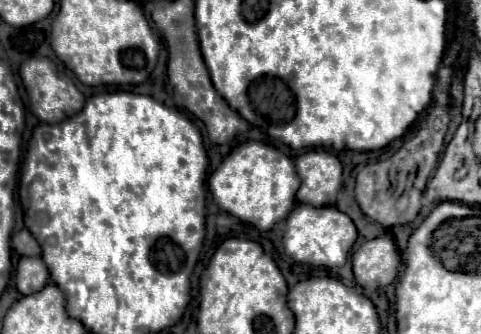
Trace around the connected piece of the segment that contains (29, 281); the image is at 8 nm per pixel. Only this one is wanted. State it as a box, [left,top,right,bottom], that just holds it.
[16,257,48,295]

